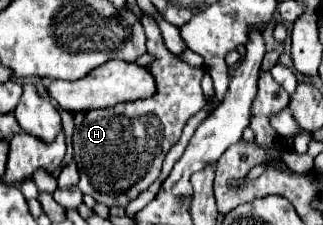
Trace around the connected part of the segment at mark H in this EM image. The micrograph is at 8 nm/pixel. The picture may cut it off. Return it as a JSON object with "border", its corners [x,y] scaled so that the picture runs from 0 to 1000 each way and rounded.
{"border":[[[467,76],[437,84],[455,147],[455,227],[486,253],[455,307],[486,351],[486,413],[449,449],[375,458],[331,484],[288,484],[238,511],[226,662],[245,742],[245,813],[257,867],[282,867],[331,920],[393,911],[449,849],[498,769],[498,724],[517,671],[554,627],[579,529],[635,476],[622,351],[628,298],[591,298],[536,244],[498,164],[486,102]]]}

